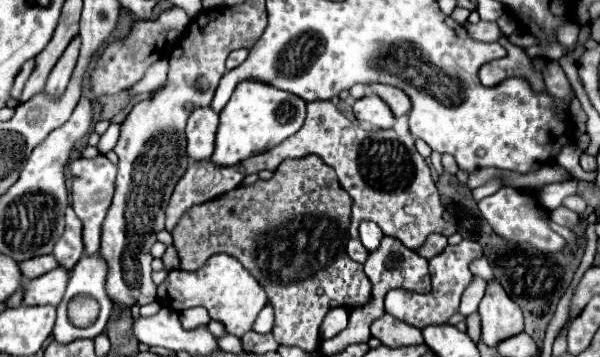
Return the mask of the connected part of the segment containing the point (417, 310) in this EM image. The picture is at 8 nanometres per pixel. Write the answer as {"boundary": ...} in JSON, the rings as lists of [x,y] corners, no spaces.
{"boundary":[[[464,239],[458,245],[448,245],[442,253],[438,253],[436,257],[432,257],[430,263],[430,275],[432,275],[432,289],[426,295],[418,295],[406,289],[392,289],[392,293],[386,295],[386,313],[394,315],[396,319],[414,325],[418,329],[424,329],[428,325],[440,325],[446,323],[450,319],[450,315],[454,315],[458,311],[460,305],[460,295],[462,291],[468,287],[468,283],[472,281],[472,273],[470,273],[470,263],[482,255],[482,247],[472,241],[472,239]]]}

